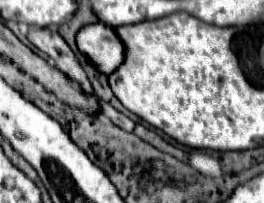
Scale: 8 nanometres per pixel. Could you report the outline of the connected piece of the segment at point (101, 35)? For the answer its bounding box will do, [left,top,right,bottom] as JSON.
[77,22,123,74]

